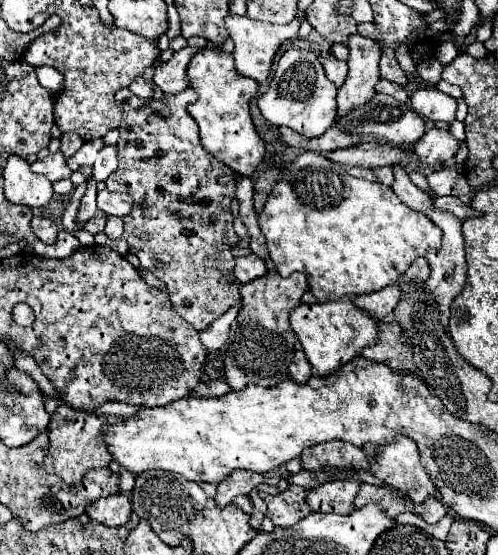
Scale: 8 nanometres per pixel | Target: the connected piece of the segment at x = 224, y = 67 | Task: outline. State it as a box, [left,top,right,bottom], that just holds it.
[187,49,265,177]

